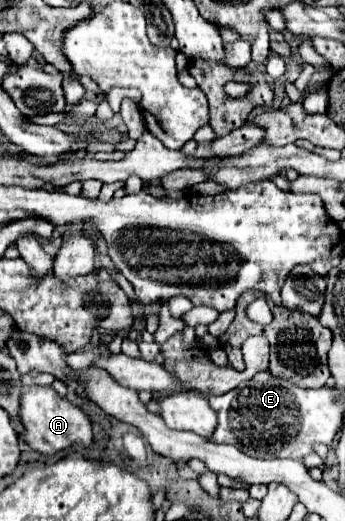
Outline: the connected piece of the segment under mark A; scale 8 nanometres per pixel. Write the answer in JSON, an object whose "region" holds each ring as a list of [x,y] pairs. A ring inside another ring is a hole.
{"region":[[[27,387],[21,397],[21,423],[25,427],[25,441],[29,447],[41,455],[53,457],[55,453],[71,447],[73,443],[83,443],[91,447],[93,431],[89,417],[67,399],[59,397],[51,387]]]}

